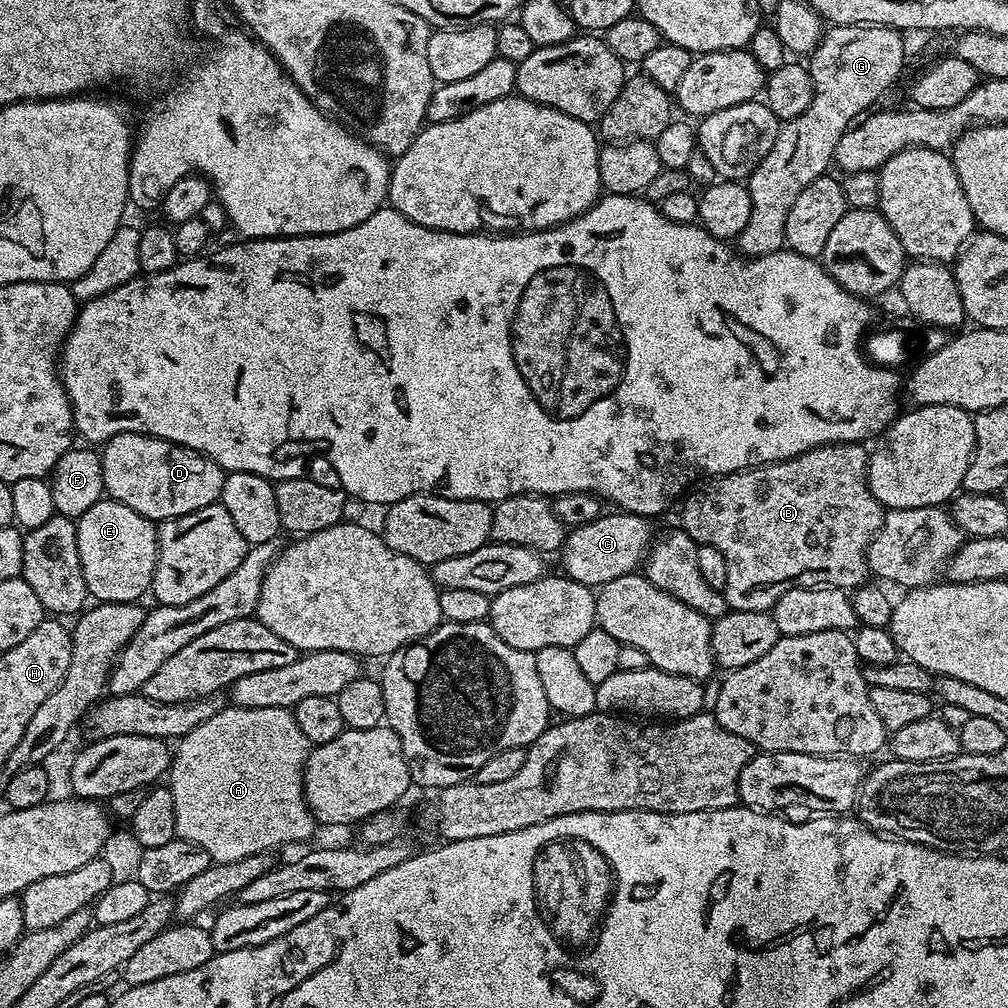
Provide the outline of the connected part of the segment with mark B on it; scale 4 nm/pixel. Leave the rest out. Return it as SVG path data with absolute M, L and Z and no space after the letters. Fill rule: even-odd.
M860 442L854 444L823 444L817 448L812 448L809 452L798 454L789 460L779 460L773 464L763 464L757 468L747 468L741 472L731 472L725 476L713 476L705 479L703 483L696 486L701 486L701 488L693 487L683 497L683 500L685 499L684 520L688 524L692 524L693 529L691 528L691 531L698 537L699 543L709 544L718 550L722 550L722 558L726 558L726 582L722 591L727 607L731 611L767 612L775 606L776 599L791 588L843 588L845 590L856 590L865 583L868 542L880 529L885 514L885 509L873 498L872 492L868 489L866 479L868 474L868 454L869 449Z

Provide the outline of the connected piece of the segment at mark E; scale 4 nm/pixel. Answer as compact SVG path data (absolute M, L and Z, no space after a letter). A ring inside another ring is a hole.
M101 498L97 504L90 506L86 514L76 520L78 534L78 558L82 562L82 574L88 587L89 597L106 604L131 604L139 601L140 595L147 593L152 586L156 569L156 550L158 547L158 528L153 521L142 514L122 506L122 502L111 498Z

